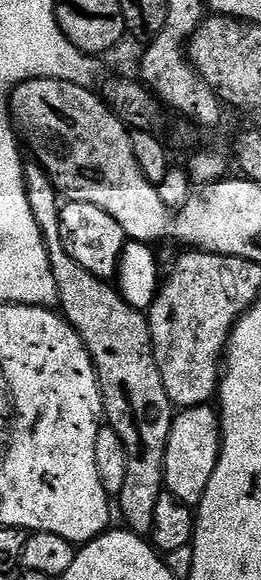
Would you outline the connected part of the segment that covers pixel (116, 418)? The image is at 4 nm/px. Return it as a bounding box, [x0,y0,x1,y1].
[23,159,173,534]

